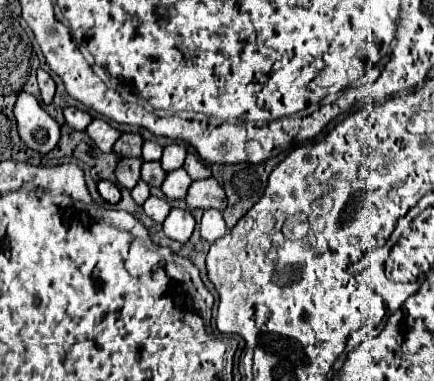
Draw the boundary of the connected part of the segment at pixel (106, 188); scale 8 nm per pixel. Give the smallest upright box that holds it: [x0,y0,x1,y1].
[99,180,121,204]

